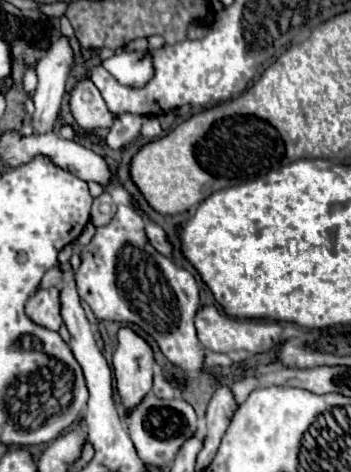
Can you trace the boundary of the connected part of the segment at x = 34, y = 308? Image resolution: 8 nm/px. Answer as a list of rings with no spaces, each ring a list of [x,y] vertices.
[[[58,288],[38,290],[26,302],[26,316],[34,324],[56,332],[62,326],[62,318],[60,318],[60,312],[58,312]]]

